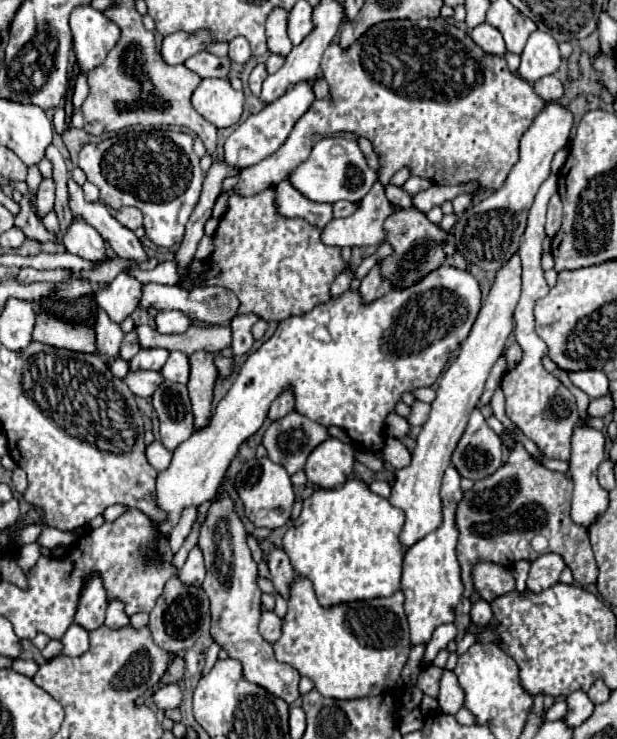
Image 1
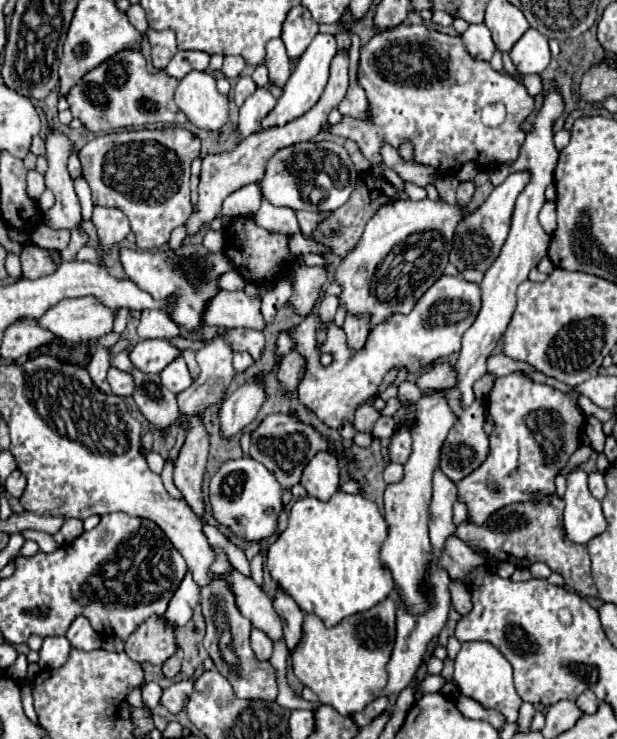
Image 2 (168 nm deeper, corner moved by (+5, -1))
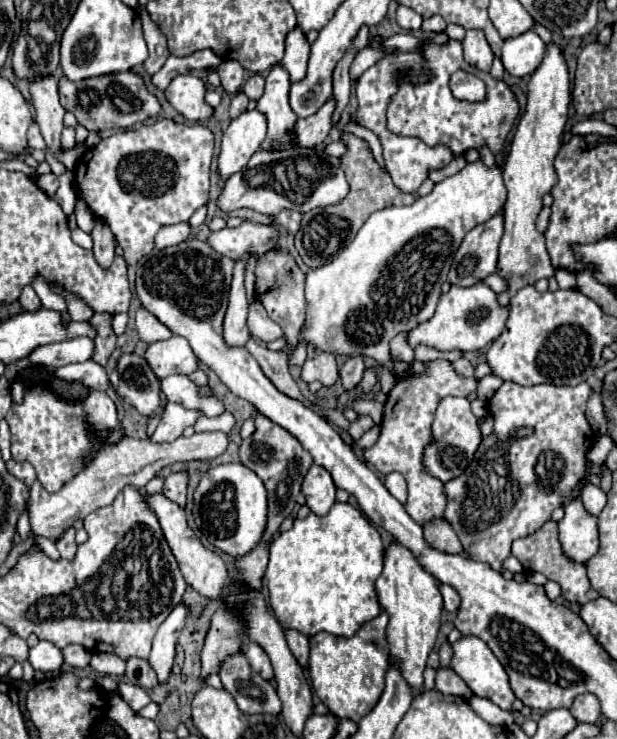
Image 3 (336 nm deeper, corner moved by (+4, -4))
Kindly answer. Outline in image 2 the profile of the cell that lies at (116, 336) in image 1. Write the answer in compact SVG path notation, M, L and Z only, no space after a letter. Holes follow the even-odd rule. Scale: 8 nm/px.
M96 347L90 363L88 363L88 373L94 381L94 385L102 391L102 393L108 393L110 395L110 385L106 381L106 371L110 367L110 351L104 349L104 347Z

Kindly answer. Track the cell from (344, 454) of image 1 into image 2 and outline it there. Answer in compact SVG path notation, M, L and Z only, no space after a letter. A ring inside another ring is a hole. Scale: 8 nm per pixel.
M320 451L304 467L300 483L308 491L310 497L328 501L338 491L338 477L340 477L338 459L326 451Z

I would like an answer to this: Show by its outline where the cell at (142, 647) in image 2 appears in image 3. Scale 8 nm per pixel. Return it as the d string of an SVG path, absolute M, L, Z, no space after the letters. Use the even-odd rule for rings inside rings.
M129 658L127 660L127 676L131 682L151 690L155 684L157 684L157 674L155 670L151 668L149 660L143 660L143 658Z

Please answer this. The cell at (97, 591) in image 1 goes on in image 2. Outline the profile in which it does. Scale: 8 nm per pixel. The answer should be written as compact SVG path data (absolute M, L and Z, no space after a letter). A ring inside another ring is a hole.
M78 617L70 625L70 629L66 633L66 639L70 641L70 645L74 649L80 649L80 651L92 651L92 649L100 649L102 647L100 635L90 627L88 619L84 619L84 617Z

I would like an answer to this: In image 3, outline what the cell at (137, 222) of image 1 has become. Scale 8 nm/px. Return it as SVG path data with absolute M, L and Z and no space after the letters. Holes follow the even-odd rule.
M97 220L95 228L91 232L91 238L93 238L93 254L95 254L95 260L103 268L109 268L113 264L115 244L117 244L117 238L113 236L109 224L103 222L103 220Z

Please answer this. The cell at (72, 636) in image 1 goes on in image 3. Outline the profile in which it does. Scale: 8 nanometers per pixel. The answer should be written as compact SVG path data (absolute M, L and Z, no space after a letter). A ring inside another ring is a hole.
M39 642L29 650L29 662L37 672L57 672L63 668L63 654L51 642Z

